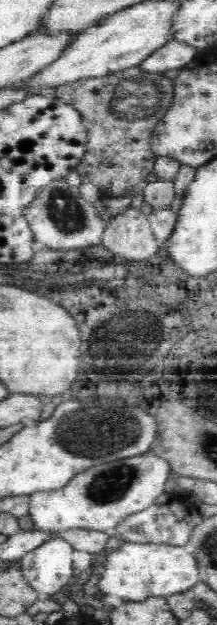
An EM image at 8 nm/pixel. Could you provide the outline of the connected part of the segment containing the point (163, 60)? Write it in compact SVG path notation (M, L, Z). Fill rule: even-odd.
M171 39L161 49L155 50L151 56L138 65L141 71L165 72L173 68L181 68L198 56L198 49L183 41Z

